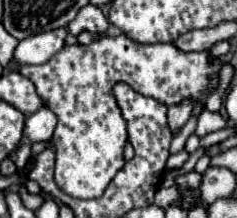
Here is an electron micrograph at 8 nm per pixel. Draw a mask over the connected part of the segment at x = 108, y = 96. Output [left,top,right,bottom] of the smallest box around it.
[19,35,221,199]

